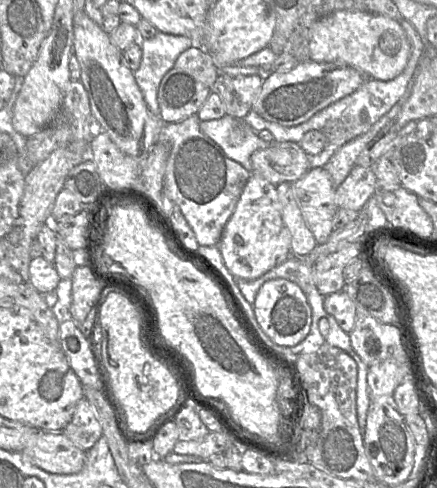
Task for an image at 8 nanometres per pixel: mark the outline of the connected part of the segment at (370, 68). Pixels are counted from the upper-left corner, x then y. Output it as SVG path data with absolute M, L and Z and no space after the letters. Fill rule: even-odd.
M338 10L320 18L311 29L310 60L351 66L367 78L389 81L399 76L410 58L410 44L399 21L387 16Z

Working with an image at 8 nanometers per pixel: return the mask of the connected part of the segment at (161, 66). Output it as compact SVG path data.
M158 32L153 38L140 40L142 58L134 77L149 110L158 115L157 91L164 75L177 57L192 47L186 36Z

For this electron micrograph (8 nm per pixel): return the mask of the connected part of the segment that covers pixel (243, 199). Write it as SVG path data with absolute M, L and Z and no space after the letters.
M252 172L217 245L234 278L254 280L291 255L291 236L281 215L276 185Z

